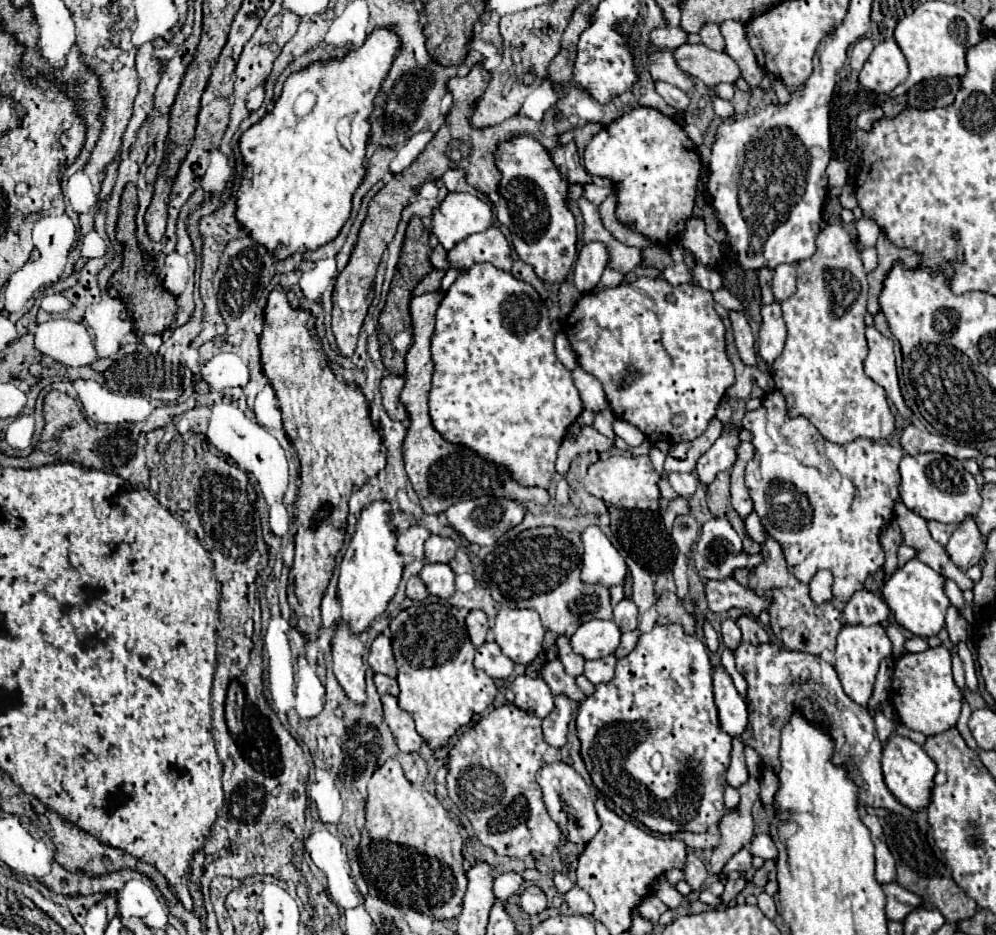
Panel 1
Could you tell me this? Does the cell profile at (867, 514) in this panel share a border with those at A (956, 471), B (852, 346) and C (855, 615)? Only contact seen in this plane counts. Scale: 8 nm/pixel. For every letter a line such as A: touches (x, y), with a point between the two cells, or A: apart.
A: touches (899, 475)
B: touches (818, 429)
C: touches (854, 593)

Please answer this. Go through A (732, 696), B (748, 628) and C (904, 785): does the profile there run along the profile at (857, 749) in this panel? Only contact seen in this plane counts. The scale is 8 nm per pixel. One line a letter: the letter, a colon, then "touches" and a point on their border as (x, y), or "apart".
A: touches (747, 718)
B: touches (754, 643)
C: touches (887, 786)

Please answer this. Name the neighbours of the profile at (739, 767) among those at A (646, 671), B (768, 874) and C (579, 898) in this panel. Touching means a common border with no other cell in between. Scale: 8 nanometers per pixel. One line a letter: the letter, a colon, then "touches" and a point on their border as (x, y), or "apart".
A: touches (729, 762)
B: apart
C: apart

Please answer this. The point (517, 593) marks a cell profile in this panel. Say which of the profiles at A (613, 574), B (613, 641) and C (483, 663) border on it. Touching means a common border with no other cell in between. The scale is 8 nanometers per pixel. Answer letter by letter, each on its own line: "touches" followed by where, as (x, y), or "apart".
A: touches (580, 568)
B: touches (590, 620)
C: apart

